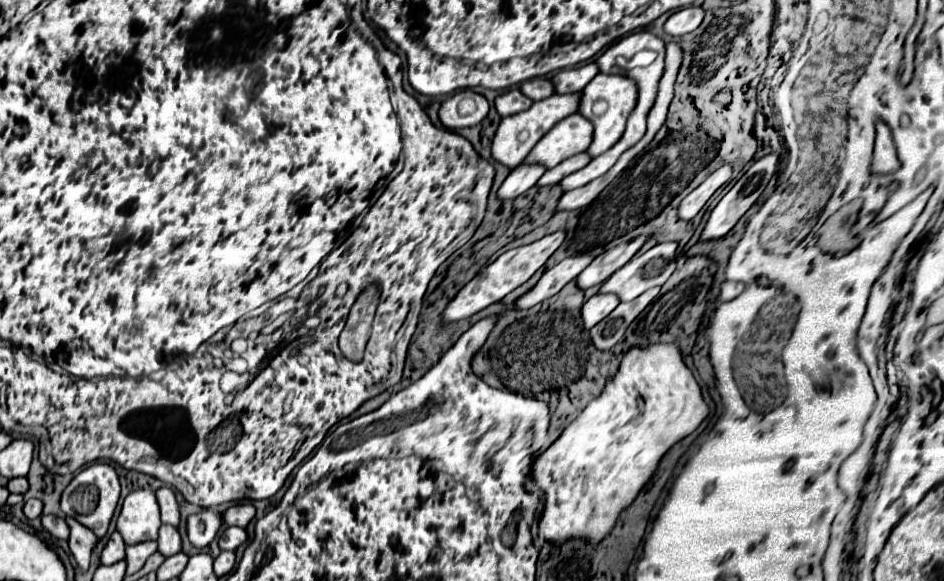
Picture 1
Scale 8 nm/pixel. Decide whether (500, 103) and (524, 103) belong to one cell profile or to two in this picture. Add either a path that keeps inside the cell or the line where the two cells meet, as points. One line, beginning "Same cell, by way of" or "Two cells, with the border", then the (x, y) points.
Same cell, by way of (505, 105)

